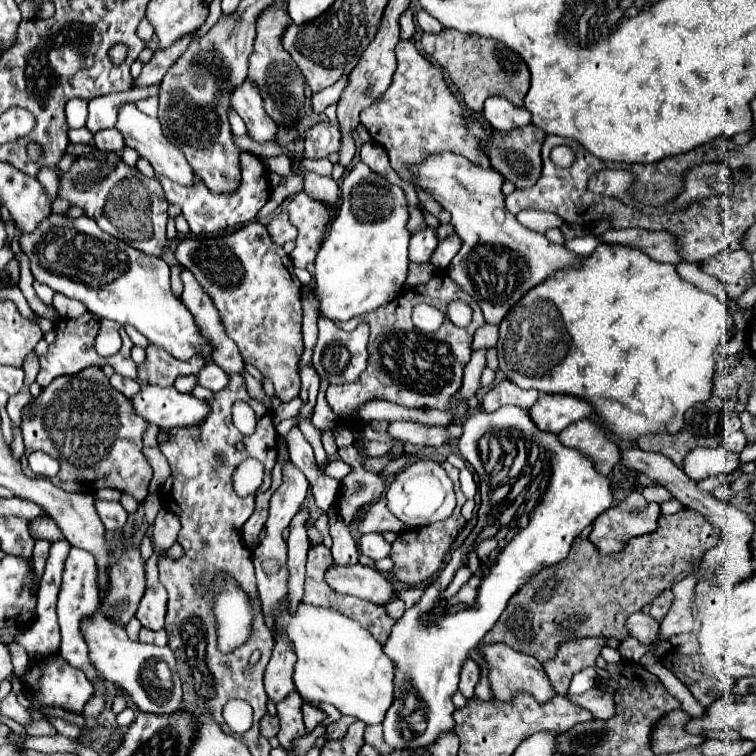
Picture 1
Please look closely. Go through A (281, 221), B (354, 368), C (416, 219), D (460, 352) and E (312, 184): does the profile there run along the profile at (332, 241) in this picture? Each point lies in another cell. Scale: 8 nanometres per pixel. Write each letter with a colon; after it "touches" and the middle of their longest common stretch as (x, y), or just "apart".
A: apart
B: touches (327, 320)
C: touches (406, 220)
D: touches (386, 304)
E: touches (340, 199)

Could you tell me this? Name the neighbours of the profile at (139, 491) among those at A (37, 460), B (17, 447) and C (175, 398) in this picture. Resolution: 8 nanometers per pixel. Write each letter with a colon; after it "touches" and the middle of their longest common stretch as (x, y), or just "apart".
A: touches (50, 457)
B: touches (24, 442)
C: touches (138, 413)

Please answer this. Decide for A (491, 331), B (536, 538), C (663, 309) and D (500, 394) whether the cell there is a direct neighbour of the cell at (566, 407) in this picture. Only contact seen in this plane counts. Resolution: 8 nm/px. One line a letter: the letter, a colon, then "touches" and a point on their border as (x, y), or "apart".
A: apart
B: touches (536, 424)
C: touches (572, 395)
D: touches (536, 402)

